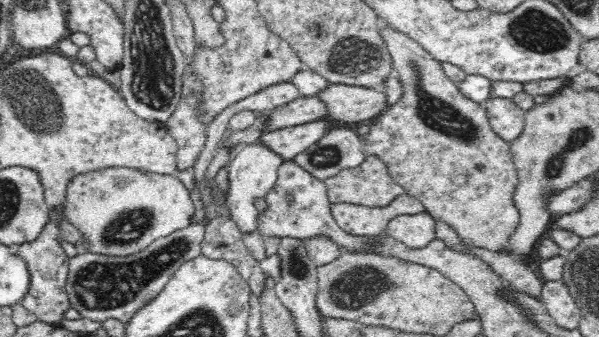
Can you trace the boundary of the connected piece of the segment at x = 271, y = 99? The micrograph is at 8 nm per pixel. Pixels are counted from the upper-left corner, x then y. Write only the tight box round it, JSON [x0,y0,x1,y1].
[228,81,300,115]

